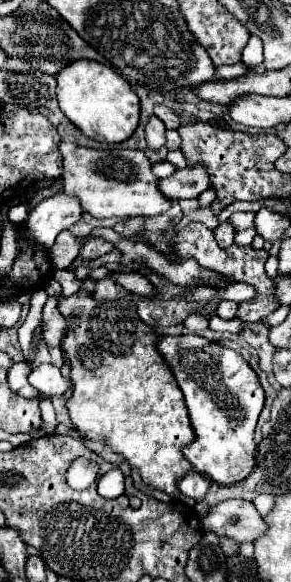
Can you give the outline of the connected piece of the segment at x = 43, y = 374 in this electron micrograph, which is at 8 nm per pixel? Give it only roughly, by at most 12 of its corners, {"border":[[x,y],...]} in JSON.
{"border":[[54,364],[32,368],[30,384],[46,396],[72,388]]}

